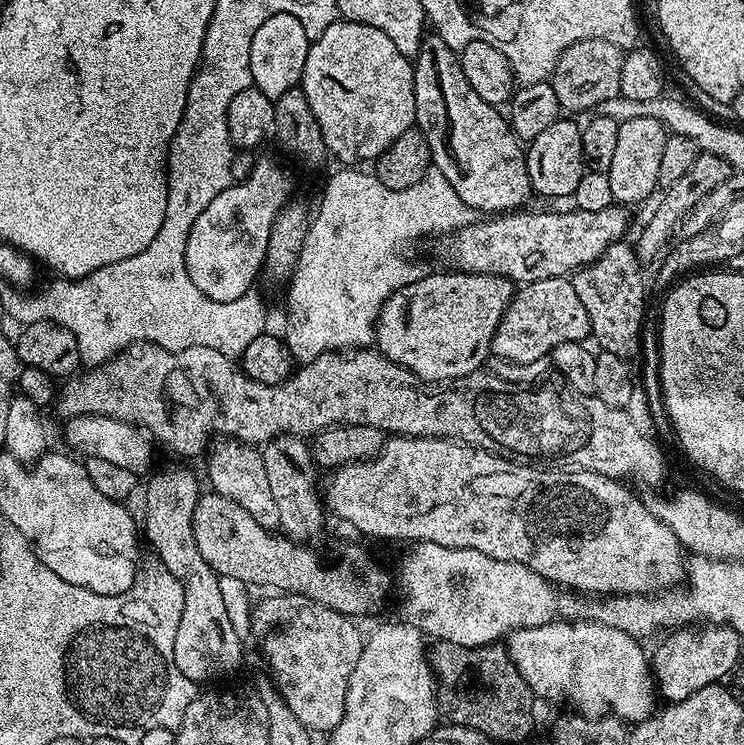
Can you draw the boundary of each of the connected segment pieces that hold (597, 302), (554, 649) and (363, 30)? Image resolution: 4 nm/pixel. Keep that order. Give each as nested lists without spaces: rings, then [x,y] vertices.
[[[628,242],[611,244],[599,258],[571,277],[574,290],[586,306],[592,331],[591,339],[601,344],[603,351],[631,358],[640,348],[640,323],[644,320],[644,284],[640,281],[638,257]]]
[[[558,618],[548,624],[543,624],[540,627],[516,629],[516,631],[509,633],[506,640],[506,649],[512,663],[516,668],[518,668],[519,673],[522,674],[522,678],[526,680],[527,685],[530,686],[533,695],[539,699],[543,700],[543,698],[548,698],[550,700],[556,700],[561,697],[564,700],[572,701],[575,705],[573,707],[577,710],[577,713],[588,718],[607,717],[611,714],[613,717],[616,717],[617,720],[621,720],[623,722],[627,722],[629,725],[635,726],[653,715],[654,709],[657,707],[657,705],[655,706],[656,698],[658,700],[658,688],[654,683],[654,673],[650,667],[650,656],[647,651],[644,653],[644,648],[640,644],[643,643],[641,643],[637,637],[626,634],[614,626],[606,626],[605,624],[592,621],[588,618],[576,623],[574,623],[574,620]]]
[[[340,18],[335,24],[326,26],[326,30],[322,30],[320,36],[315,37],[308,45],[308,53],[306,54],[306,66],[304,73],[299,82],[299,87],[303,88],[306,94],[306,102],[310,102],[310,110],[314,112],[314,118],[320,127],[320,137],[324,140],[325,149],[330,153],[333,152],[338,159],[344,160],[345,165],[359,165],[359,160],[375,161],[377,156],[389,148],[402,134],[406,134],[408,128],[413,127],[416,123],[416,103],[414,102],[414,64],[409,57],[402,54],[402,50],[398,50],[398,46],[394,46],[394,42],[390,42],[390,38],[386,38],[386,34],[382,34],[382,30],[378,30],[369,24],[359,24],[358,22],[350,22],[349,20]]]

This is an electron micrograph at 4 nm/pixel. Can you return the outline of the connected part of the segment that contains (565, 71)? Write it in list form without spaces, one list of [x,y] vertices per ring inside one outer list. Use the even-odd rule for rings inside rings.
[[[590,38],[574,42],[561,53],[550,77],[554,94],[558,94],[561,109],[568,114],[586,112],[590,108],[597,109],[610,98],[620,95],[624,58],[625,53],[621,48],[605,40]]]

